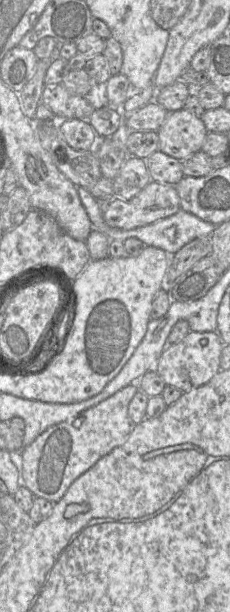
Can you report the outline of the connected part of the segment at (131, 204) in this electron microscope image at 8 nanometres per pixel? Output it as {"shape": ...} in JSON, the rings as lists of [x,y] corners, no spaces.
{"shape":[[[151,181],[137,195],[112,199],[103,217],[107,225],[131,230],[152,224],[180,210],[180,198],[174,185]]]}

